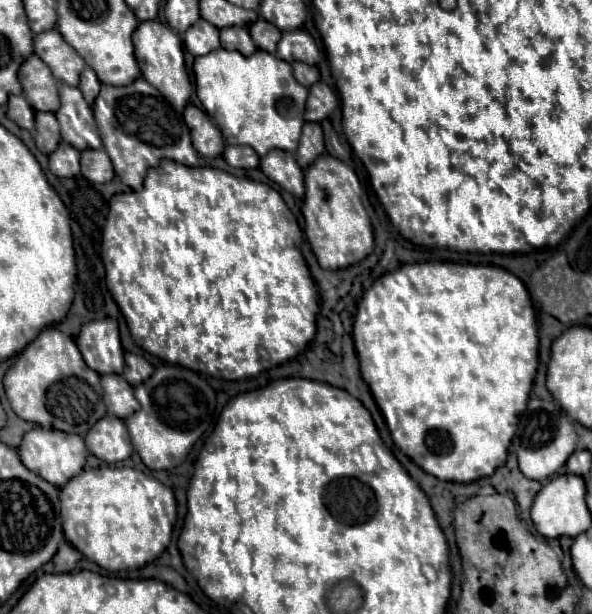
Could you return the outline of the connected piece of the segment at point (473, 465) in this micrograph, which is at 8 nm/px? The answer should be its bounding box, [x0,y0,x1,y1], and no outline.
[353,261,539,483]

